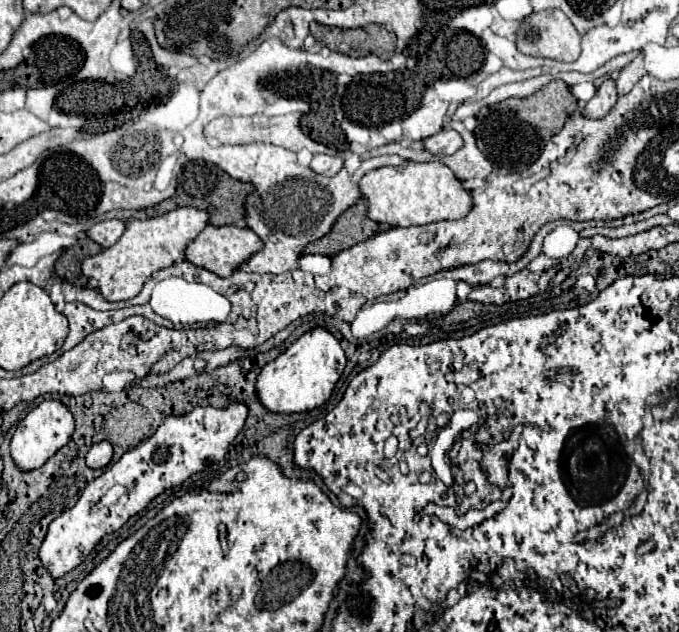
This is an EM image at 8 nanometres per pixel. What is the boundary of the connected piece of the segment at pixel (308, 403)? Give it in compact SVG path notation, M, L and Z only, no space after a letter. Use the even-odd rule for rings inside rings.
M316 326L304 332L286 352L282 352L276 360L268 362L262 368L256 380L260 402L268 410L282 414L314 410L330 398L338 378L342 376L344 366L346 366L346 356L340 346L340 340L326 328Z

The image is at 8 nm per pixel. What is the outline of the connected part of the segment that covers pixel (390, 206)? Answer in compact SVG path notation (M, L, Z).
M408 162L408 166L376 168L362 176L358 188L360 188L362 196L368 200L366 216L378 224L388 224L388 226L418 226L418 224L430 224L430 222L438 222L438 220L456 220L456 218L466 216L472 208L472 198L470 198L468 190L462 188L460 180L454 178L452 170L442 162L426 162L426 164Z

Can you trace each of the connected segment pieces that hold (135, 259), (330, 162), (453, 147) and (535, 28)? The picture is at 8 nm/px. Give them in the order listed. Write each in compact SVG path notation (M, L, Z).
M190 206L176 208L156 218L134 220L126 224L122 238L114 246L102 250L96 256L82 260L82 266L80 266L82 274L98 282L98 290L104 296L104 300L108 302L130 300L142 290L144 282L152 276L152 272L168 268L178 258L182 258L184 248L200 234L200 230L206 224L208 224L208 214L204 210L190 208Z
M316 154L310 162L310 168L318 174L324 174L324 176L334 176L340 172L340 168L344 166L344 160L342 158L336 158L336 156L328 156L328 154Z
M440 130L438 134L424 138L424 150L428 150L434 156L454 154L460 146L462 146L462 138L454 130Z
M562 10L532 12L516 32L522 54L574 62L580 56L580 34Z

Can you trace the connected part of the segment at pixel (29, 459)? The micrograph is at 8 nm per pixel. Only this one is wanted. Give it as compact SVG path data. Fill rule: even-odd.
M54 398L44 400L32 412L28 412L26 418L18 424L10 442L12 458L22 470L40 468L48 458L52 458L70 440L72 432L74 432L74 416L68 410L68 406Z

